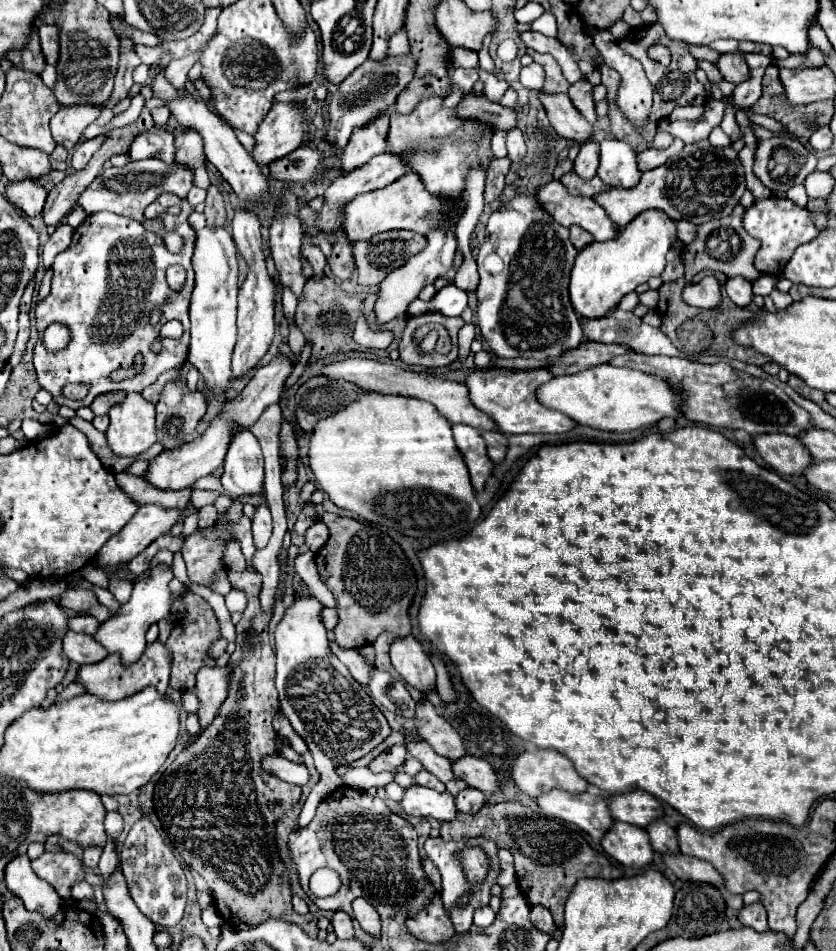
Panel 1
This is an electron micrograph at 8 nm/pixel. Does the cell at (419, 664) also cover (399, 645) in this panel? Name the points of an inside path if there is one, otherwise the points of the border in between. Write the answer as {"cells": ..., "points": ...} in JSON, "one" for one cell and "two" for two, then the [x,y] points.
{"cells":"one","points":[[410,654]]}

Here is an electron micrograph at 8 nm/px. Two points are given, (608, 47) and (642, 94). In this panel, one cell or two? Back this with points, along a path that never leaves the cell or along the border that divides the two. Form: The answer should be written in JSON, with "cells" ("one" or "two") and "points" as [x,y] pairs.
{"cells":"one","points":[[630,69]]}

